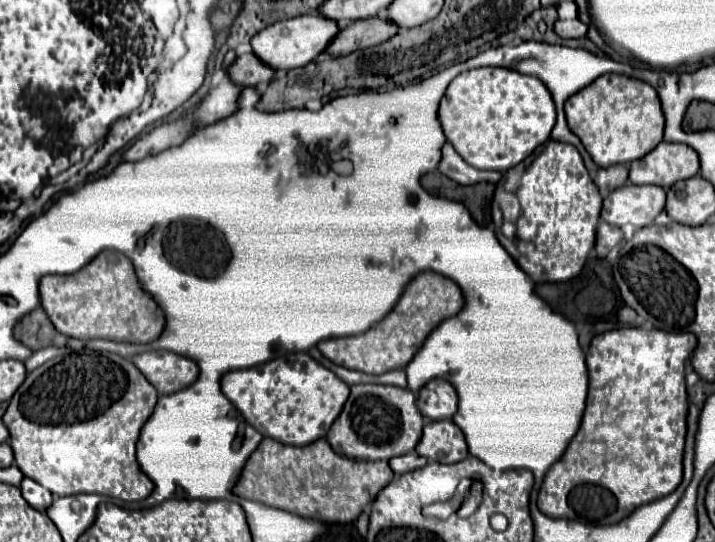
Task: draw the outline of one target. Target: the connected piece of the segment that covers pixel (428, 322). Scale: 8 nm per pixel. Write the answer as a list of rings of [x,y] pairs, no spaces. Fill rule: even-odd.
[[[432,270],[416,274],[404,288],[396,306],[368,332],[348,338],[328,338],[318,344],[318,350],[344,368],[360,370],[366,374],[384,374],[396,368],[404,368],[420,350],[426,336],[446,318],[458,314],[464,306],[462,292],[456,282],[436,274]]]

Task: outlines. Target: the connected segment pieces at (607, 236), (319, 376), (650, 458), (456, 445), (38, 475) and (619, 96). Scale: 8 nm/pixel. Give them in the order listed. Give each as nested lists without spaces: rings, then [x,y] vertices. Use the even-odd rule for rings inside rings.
[[[600,222],[600,226],[596,228],[596,246],[594,246],[594,250],[598,252],[600,258],[604,258],[610,252],[610,248],[614,248],[620,240],[622,240],[620,228],[610,226],[606,222]]]
[[[292,352],[260,366],[226,372],[220,384],[224,396],[240,410],[248,424],[262,436],[290,446],[306,446],[312,440],[324,438],[350,392],[348,384],[306,352]]]
[[[616,328],[602,332],[592,338],[588,354],[586,354],[586,366],[590,376],[590,388],[588,388],[588,400],[586,400],[586,412],[582,416],[582,424],[576,432],[576,436],[570,440],[566,452],[562,458],[546,472],[542,488],[538,492],[538,508],[546,516],[556,518],[568,518],[568,520],[580,520],[584,524],[616,524],[624,520],[630,512],[634,512],[638,506],[648,504],[656,498],[668,496],[676,490],[676,486],[682,482],[682,456],[684,456],[684,436],[686,436],[686,414],[688,414],[688,394],[686,394],[686,382],[684,382],[684,362],[690,358],[692,350],[696,348],[696,336],[690,332],[664,332],[664,330],[644,330],[644,328]]]
[[[436,420],[424,426],[416,452],[428,460],[454,464],[468,456],[464,434],[452,420]]]
[[[80,348],[78,352],[56,356],[26,376],[6,408],[4,424],[10,432],[14,462],[24,476],[34,478],[56,496],[88,492],[126,502],[144,500],[150,496],[154,484],[136,462],[136,442],[156,400],[156,388],[130,360],[118,354]]]
[[[604,74],[588,88],[572,94],[564,104],[568,128],[582,140],[598,166],[626,164],[656,148],[664,134],[664,114],[656,90],[636,78]]]

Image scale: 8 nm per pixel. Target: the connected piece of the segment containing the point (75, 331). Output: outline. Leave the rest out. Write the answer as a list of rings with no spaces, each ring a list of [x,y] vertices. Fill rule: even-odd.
[[[100,252],[88,266],[68,276],[44,276],[40,280],[40,304],[58,332],[78,340],[118,340],[148,344],[164,330],[164,312],[140,288],[132,262],[116,252]]]

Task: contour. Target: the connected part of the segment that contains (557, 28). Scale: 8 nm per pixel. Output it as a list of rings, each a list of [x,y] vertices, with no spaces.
[[[558,20],[554,24],[554,32],[560,38],[582,38],[582,36],[586,36],[586,30],[588,30],[588,26],[582,24],[580,20]]]

